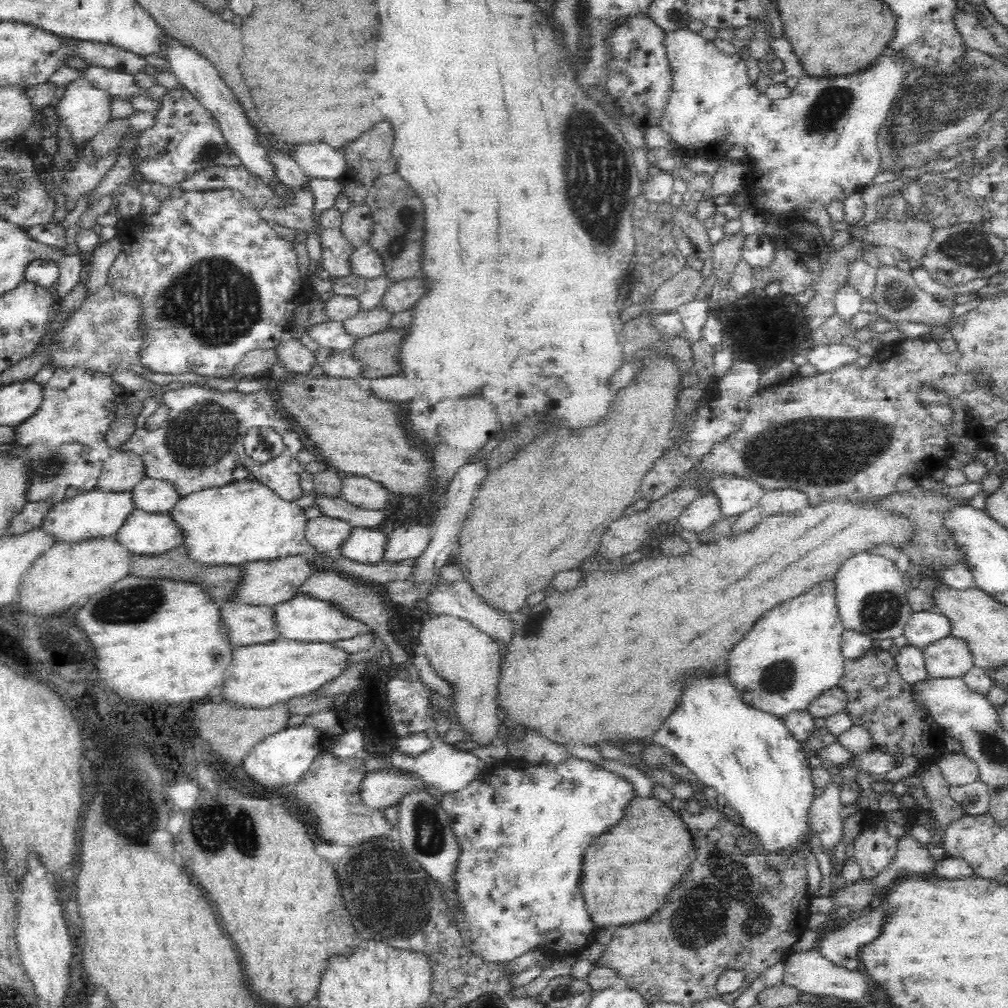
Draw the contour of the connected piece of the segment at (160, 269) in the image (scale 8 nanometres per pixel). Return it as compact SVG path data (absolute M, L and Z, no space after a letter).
M179 186L172 187L170 196L161 201L160 208L156 214L150 218L140 216L136 226L130 222L124 230L117 232L118 240L122 238L122 248L113 265L109 268L107 274L107 284L119 286L127 292L133 292L141 298L141 307L143 314L141 322L147 326L147 335L145 336L145 345L141 350L140 364L147 367L151 372L162 372L162 374L182 374L190 372L201 376L218 376L226 379L234 376L238 363L242 357L252 352L254 349L268 350L272 346L278 346L285 337L289 327L294 324L293 316L295 310L308 303L316 293L310 286L311 278L300 274L298 269L298 258L293 245L279 236L271 223L260 217L260 214L254 209L252 201L246 198L239 190L231 188L220 188L216 190L207 190L206 192L188 192Z

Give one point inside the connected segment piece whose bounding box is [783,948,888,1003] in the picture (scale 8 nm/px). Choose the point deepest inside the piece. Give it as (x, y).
(810, 972)

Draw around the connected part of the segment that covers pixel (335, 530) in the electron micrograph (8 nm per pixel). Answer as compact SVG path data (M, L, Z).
M322 515L308 520L306 538L319 553L338 553L354 528L345 521Z

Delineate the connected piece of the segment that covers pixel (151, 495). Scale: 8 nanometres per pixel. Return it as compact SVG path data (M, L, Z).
M144 477L141 481L132 491L138 510L168 513L182 498L176 486L166 480Z

